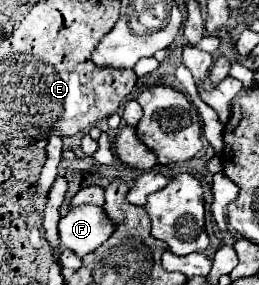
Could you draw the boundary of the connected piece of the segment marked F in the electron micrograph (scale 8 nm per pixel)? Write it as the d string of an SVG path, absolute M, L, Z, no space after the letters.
M73 206L59 220L59 240L65 248L83 258L95 252L115 230L114 224L102 207Z

